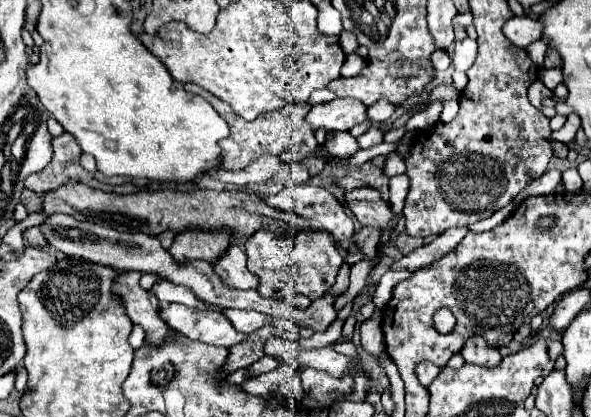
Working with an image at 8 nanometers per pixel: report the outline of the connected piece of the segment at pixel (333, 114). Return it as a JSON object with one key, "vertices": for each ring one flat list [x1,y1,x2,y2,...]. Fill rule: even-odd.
{"vertices":[[335,98,327,104,317,104,311,108,307,122,313,128,327,130,351,130,355,124,365,120,365,106,355,98]]}

